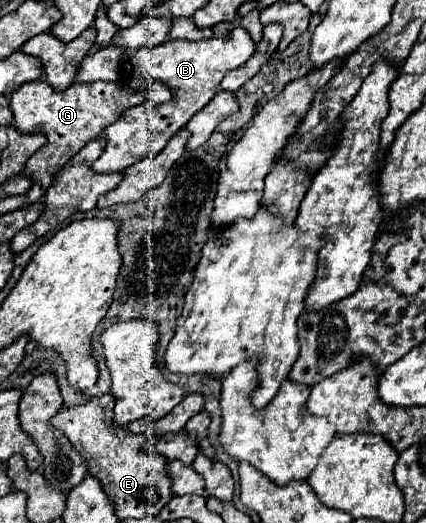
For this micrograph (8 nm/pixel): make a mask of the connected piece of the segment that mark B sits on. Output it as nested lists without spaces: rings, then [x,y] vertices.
[[[235,28],[227,38],[211,38],[201,42],[189,40],[167,40],[159,46],[145,46],[139,50],[129,50],[125,56],[125,80],[133,90],[145,90],[151,82],[159,80],[169,86],[171,100],[159,106],[135,106],[121,114],[121,118],[103,130],[105,150],[93,162],[93,170],[99,174],[121,172],[127,166],[155,156],[163,150],[173,134],[177,134],[189,120],[195,116],[215,94],[231,68],[243,66],[251,54],[255,52],[255,44],[245,28]]]

